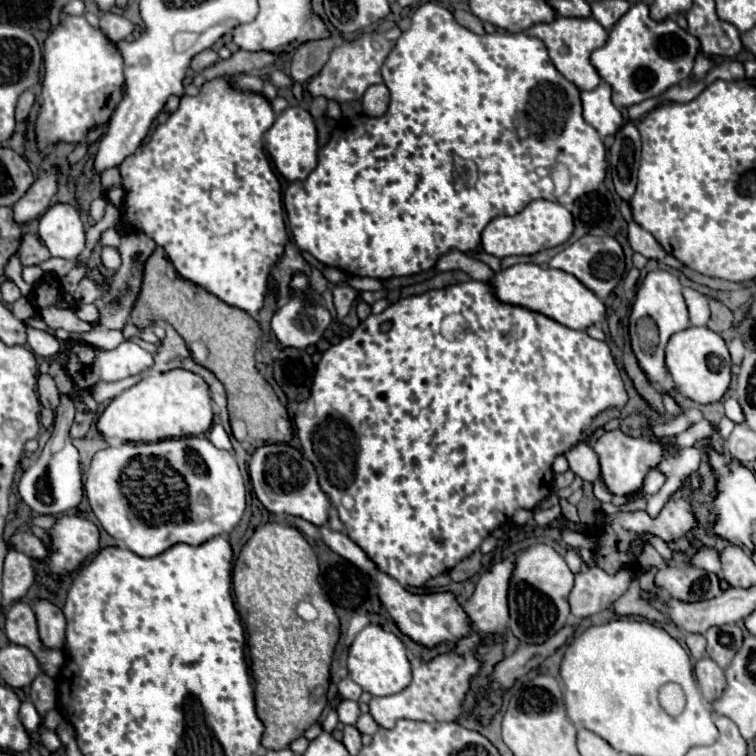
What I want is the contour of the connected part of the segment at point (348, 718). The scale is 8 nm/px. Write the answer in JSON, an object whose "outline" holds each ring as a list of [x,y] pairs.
{"outline":[[[342,701],[336,711],[338,711],[340,723],[344,723],[344,725],[354,725],[360,717],[360,707],[356,701]]]}

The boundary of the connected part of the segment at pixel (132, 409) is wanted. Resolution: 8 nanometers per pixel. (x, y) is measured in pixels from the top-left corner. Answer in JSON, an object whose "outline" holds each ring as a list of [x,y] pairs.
{"outline":[[[172,369],[166,373],[146,375],[134,387],[122,391],[104,409],[98,419],[98,429],[106,439],[152,443],[162,439],[196,437],[210,431],[214,419],[210,387],[192,371]]]}

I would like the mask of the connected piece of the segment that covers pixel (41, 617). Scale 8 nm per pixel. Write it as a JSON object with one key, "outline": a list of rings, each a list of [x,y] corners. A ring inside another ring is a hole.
{"outline":[[[36,599],[34,611],[36,611],[42,643],[50,649],[62,649],[64,647],[64,629],[66,629],[66,619],[62,615],[62,609],[48,599]]]}

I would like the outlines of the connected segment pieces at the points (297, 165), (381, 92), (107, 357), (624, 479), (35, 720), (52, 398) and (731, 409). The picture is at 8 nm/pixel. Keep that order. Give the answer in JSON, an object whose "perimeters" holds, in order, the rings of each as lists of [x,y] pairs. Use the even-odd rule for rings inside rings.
{"perimeters":[[[[288,107],[284,109],[274,125],[266,131],[264,135],[266,141],[266,149],[278,169],[278,173],[288,179],[288,181],[302,181],[308,177],[308,173],[316,167],[316,125],[312,115],[302,109],[302,107]]],[[[372,85],[372,87],[368,87],[368,91],[364,93],[362,109],[364,109],[364,113],[370,115],[370,117],[380,117],[380,115],[386,113],[388,103],[390,103],[388,87],[386,87],[386,85]]],[[[70,341],[66,345],[68,349],[68,361],[66,361],[66,373],[68,377],[72,379],[72,383],[78,387],[78,389],[84,389],[84,391],[90,391],[94,385],[98,385],[100,381],[118,381],[118,379],[124,379],[124,377],[130,377],[130,375],[136,375],[136,373],[142,373],[146,369],[152,367],[152,355],[142,349],[136,341],[122,341],[116,349],[112,351],[104,351],[100,347],[94,347],[94,345],[88,345],[88,343],[78,343],[78,341]]],[[[620,429],[604,433],[596,445],[594,451],[600,457],[600,475],[606,483],[606,487],[614,493],[614,495],[634,495],[636,491],[640,491],[642,481],[646,477],[646,473],[660,461],[664,459],[666,451],[664,447],[652,439],[652,437],[628,437],[624,435]]],[[[24,701],[24,703],[22,703],[22,707],[20,707],[20,721],[22,721],[22,725],[26,727],[26,731],[36,731],[36,729],[40,727],[42,717],[40,717],[40,713],[36,711],[36,707],[34,707],[32,701]]],[[[50,375],[38,377],[38,397],[40,397],[40,403],[52,411],[56,411],[56,407],[60,405],[60,393]]],[[[726,399],[724,401],[724,409],[726,409],[726,417],[732,419],[734,423],[744,423],[744,413],[742,413],[742,407],[738,403],[738,399]]]]}

